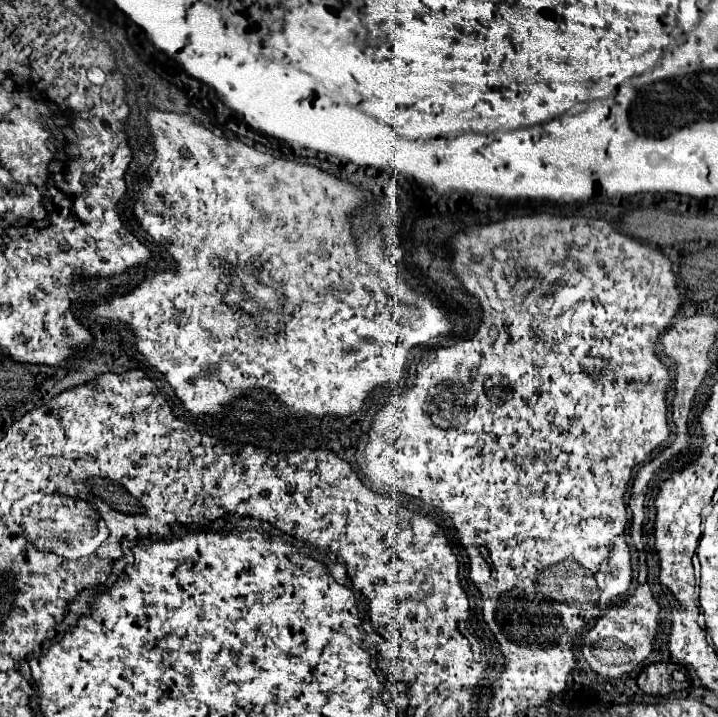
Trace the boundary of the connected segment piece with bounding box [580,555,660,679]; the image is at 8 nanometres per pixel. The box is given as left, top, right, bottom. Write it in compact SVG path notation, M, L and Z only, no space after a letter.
M642 555L638 559L640 559L638 587L634 589L634 593L628 599L624 599L620 605L608 609L596 621L596 625L588 633L582 635L580 653L588 661L592 671L596 671L602 677L618 679L618 677L634 671L636 667L640 667L644 663L644 659L652 651L652 641L654 641L654 635L658 629L660 607L658 607L656 599L652 597L650 587L646 583L646 563L644 563Z

